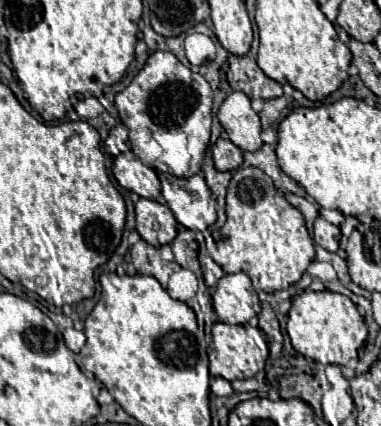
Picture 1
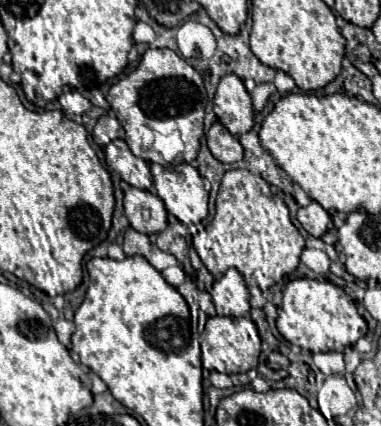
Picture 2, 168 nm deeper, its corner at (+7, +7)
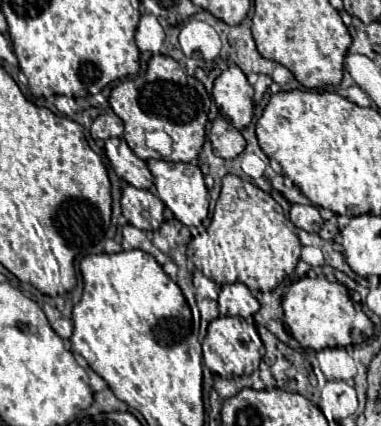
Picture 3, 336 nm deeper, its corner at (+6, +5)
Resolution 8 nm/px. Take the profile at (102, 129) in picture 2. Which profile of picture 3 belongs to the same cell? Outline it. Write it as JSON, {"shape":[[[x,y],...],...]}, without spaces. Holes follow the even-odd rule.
{"shape":[[[105,112],[99,114],[93,124],[91,124],[91,136],[97,140],[107,140],[107,138],[115,138],[115,136],[123,136],[123,122],[113,114],[113,112]]]}

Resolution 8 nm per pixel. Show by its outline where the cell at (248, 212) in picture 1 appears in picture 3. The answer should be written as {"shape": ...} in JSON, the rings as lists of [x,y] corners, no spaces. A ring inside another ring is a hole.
{"shape":[[[233,174],[223,178],[211,226],[198,229],[199,235],[193,236],[187,244],[187,258],[219,286],[243,282],[253,294],[255,291],[271,292],[299,262],[301,242],[297,234],[289,230],[283,208],[269,192],[263,192],[255,184]]]}

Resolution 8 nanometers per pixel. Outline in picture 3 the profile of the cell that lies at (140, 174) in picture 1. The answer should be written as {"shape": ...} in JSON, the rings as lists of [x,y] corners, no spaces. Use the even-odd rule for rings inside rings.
{"shape":[[[111,138],[105,142],[105,154],[117,176],[127,180],[135,188],[149,190],[153,186],[153,174],[147,168],[147,162],[137,158],[123,138]]]}

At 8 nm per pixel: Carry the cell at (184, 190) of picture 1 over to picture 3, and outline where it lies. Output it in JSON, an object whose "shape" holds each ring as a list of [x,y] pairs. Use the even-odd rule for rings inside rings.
{"shape":[[[149,160],[149,170],[153,170],[153,178],[157,196],[163,204],[173,212],[173,216],[185,226],[199,226],[207,218],[209,210],[209,194],[203,182],[203,174],[197,164],[187,162],[169,162],[169,160]]]}

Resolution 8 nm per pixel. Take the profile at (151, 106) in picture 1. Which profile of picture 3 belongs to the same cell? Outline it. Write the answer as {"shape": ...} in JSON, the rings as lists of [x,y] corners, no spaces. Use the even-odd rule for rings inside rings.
{"shape":[[[155,54],[149,62],[145,76],[129,78],[111,90],[109,104],[113,112],[123,120],[123,136],[129,142],[129,148],[139,158],[153,158],[153,150],[145,146],[147,130],[163,130],[173,138],[173,162],[193,162],[199,156],[205,142],[205,124],[211,98],[205,92],[205,86],[197,78],[187,76],[173,58]]]}

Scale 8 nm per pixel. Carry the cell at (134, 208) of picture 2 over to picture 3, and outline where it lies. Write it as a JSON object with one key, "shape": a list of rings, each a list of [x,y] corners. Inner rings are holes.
{"shape":[[[125,186],[121,196],[123,216],[139,230],[153,232],[163,222],[163,202],[149,190],[139,190],[135,186]]]}

